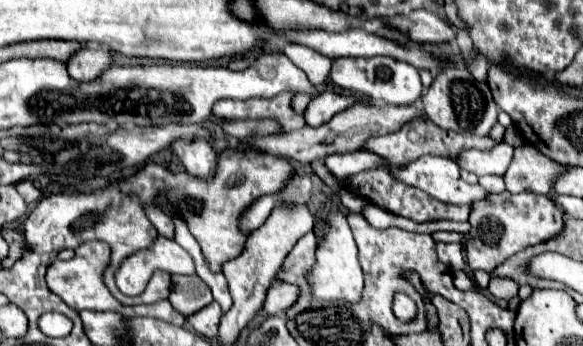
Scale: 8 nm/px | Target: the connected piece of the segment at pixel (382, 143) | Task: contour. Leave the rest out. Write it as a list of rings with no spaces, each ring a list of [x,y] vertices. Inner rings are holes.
[[[419,120],[419,122],[411,122],[411,124],[403,126],[403,130],[395,132],[395,134],[369,138],[363,148],[371,150],[375,154],[381,154],[381,158],[387,158],[391,166],[397,166],[397,164],[405,164],[407,160],[415,160],[415,158],[419,158],[423,154],[435,154],[435,156],[455,158],[455,154],[459,154],[459,150],[465,150],[467,146],[491,148],[491,146],[495,146],[495,142],[491,138],[471,138],[471,136],[457,134],[453,130],[443,130],[437,124],[433,124],[431,120]]]

